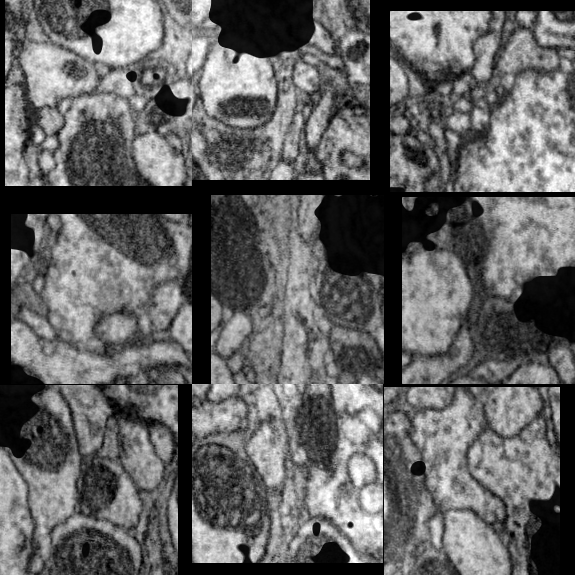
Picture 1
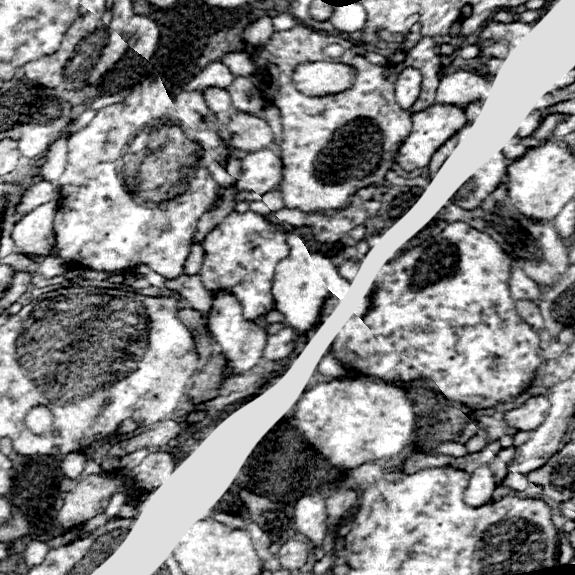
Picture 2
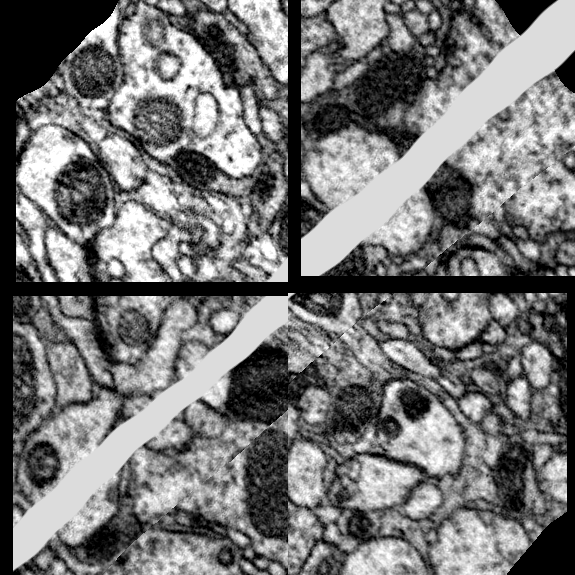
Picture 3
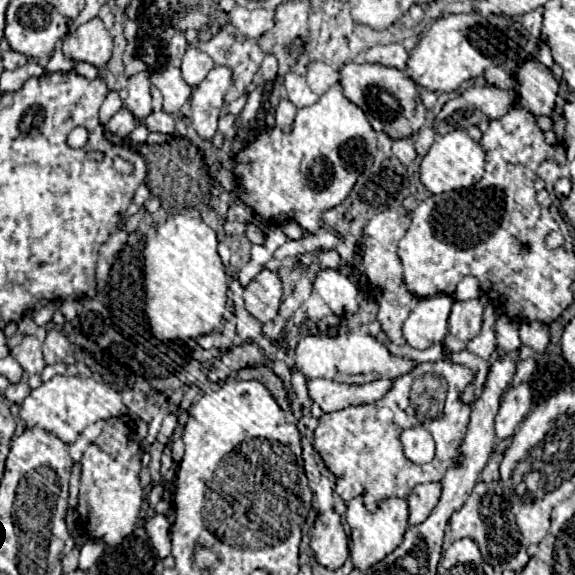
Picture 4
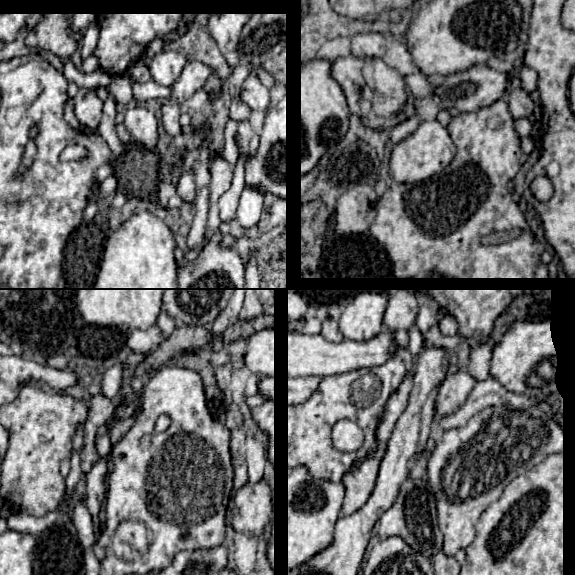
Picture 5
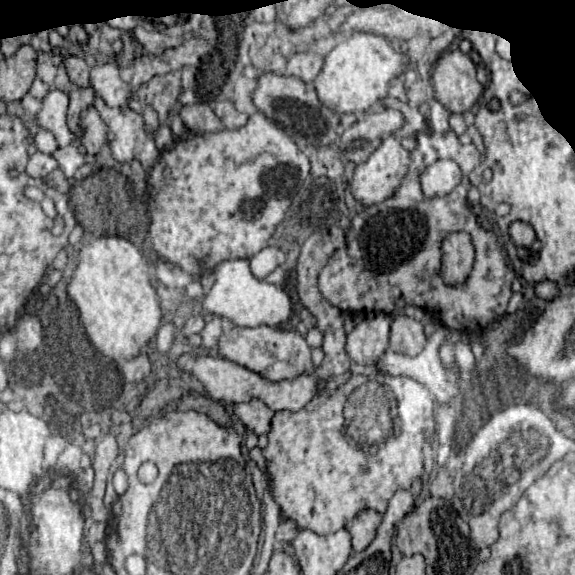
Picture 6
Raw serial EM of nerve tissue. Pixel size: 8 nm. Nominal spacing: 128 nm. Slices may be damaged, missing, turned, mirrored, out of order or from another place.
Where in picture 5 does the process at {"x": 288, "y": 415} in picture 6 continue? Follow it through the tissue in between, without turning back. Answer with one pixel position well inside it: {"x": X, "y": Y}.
{"x": 301, "y": 435}

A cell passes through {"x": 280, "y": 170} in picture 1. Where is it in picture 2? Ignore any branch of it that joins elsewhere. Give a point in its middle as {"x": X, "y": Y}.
{"x": 528, "y": 310}

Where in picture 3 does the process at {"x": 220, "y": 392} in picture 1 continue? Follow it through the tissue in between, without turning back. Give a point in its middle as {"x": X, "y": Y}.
{"x": 165, "y": 252}

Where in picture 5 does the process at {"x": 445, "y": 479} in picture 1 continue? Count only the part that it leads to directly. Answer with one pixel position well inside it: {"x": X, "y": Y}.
{"x": 42, "y": 425}

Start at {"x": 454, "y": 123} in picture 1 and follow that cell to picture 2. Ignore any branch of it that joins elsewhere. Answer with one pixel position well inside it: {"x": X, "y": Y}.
{"x": 481, "y": 482}

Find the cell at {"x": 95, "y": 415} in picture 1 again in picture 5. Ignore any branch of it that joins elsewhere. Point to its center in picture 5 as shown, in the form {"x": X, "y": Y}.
{"x": 458, "y": 388}

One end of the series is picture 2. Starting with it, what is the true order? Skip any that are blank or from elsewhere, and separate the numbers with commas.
2, 6, 4, 5, 3, 1

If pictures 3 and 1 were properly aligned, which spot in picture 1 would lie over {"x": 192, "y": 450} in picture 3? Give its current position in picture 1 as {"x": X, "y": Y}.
{"x": 125, "y": 299}

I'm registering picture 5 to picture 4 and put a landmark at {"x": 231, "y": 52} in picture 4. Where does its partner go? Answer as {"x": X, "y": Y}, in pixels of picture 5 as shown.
{"x": 195, "y": 47}

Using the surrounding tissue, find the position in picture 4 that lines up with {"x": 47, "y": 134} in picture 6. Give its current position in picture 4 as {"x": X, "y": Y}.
{"x": 121, "y": 99}

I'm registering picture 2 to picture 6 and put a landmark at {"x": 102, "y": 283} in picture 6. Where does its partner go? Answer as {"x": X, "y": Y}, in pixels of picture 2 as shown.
{"x": 357, "y": 426}

